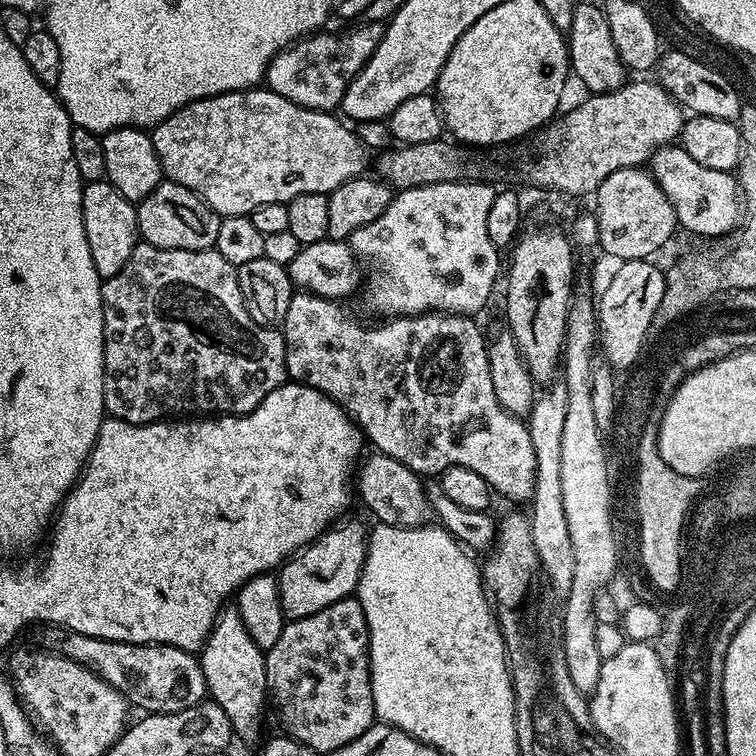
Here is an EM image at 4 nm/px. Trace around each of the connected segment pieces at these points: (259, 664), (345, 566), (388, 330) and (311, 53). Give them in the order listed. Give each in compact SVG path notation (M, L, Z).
M235 610L221 611L208 641L198 653L202 674L205 675L207 695L225 711L231 731L237 737L240 735L248 744L261 739L260 715L264 712L264 704L266 708L268 690L265 655L265 649L256 645L254 638L250 638Z
M347 520L339 526L329 527L317 540L293 552L279 569L280 601L288 620L318 614L318 610L339 600L347 600L355 593L368 549L369 529L356 520Z
M293 291L290 298L290 310L286 310L286 318L282 325L289 377L297 384L309 384L314 390L325 392L335 404L344 408L356 427L366 437L367 443L373 444L371 447L375 451L402 462L421 477L432 478L437 474L443 474L448 468L465 468L466 470L474 470L474 474L486 478L488 487L497 497L505 496L508 500L531 501L536 481L534 442L530 442L527 423L521 417L511 416L509 412L502 410L498 398L494 398L494 382L490 382L490 362L488 361L486 336L480 333L479 326L474 322L475 319L446 312L426 312L423 316L394 316L383 322L376 322L380 324L371 328L370 325L348 316L344 306L343 303L315 296L313 292Z
M364 22L361 25L349 36L336 37L329 30L320 30L289 44L270 62L266 77L267 91L303 108L317 108L319 112L339 109L350 82L362 66L366 66L374 50L378 50L378 42L382 42L384 37L383 23Z

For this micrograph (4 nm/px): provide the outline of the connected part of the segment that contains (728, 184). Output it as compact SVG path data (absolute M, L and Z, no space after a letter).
M679 146L659 148L650 161L652 176L662 186L666 198L670 198L670 206L674 206L677 225L696 236L727 237L741 223L740 214L741 189L732 172L710 170L710 166L702 166L686 154Z

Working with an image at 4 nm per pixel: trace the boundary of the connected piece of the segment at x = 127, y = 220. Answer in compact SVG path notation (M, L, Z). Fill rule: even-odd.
M107 179L90 180L84 185L82 194L82 218L86 226L86 242L90 246L90 258L94 258L94 270L102 278L118 274L122 266L134 254L138 243L136 230L136 204L122 198L118 190Z

